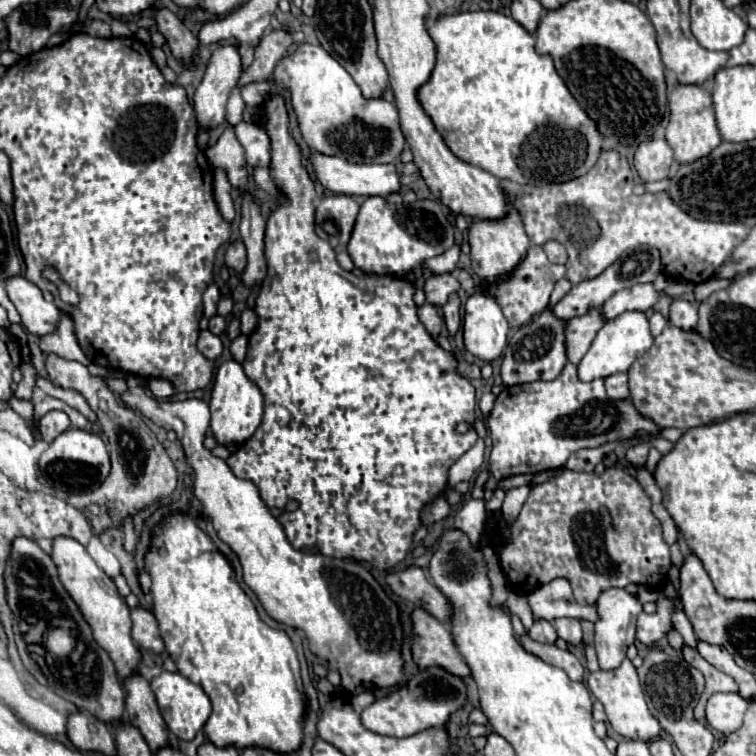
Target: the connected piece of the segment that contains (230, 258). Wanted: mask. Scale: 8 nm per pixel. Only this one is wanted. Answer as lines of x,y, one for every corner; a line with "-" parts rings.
232,242
226,250
226,266
242,272
246,268
246,248
242,242

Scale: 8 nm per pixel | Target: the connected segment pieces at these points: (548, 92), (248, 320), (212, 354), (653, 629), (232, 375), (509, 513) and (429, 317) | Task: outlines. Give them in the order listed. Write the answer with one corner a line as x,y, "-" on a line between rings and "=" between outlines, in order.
494,10
444,14
438,16
428,32
436,44
436,66
432,78
420,86
420,104
452,154
472,166
484,168
500,180
530,184
536,174
536,184
540,186
568,182
586,174
596,164
602,146
602,136
596,130
596,124
572,98
570,90
554,70
552,58
536,52
534,36
514,18
=
244,310
244,314
242,314
242,326
240,326
240,330
242,330
242,334
250,334
252,330
254,330
254,326
256,326
256,316
254,316
254,312
252,310
=
204,330
204,332
200,332
200,338
198,338
198,350
208,360
216,360
222,354
222,342
220,342
218,336
214,336
212,332
=
660,596
660,600
656,604
658,604
658,612
656,614
642,612
638,618
638,626
636,626
636,640
640,640
646,646
658,642
672,628
670,614
672,614
674,602
=
226,360
220,364
220,368
216,372
212,396
210,396
210,412
212,412
210,430
220,446
244,444
244,442
248,442
248,438
252,438
252,434
260,426
262,414
264,414
262,392
258,390
258,386
254,382
250,382
246,378
242,366
236,360
=
518,486
518,488
510,488
510,490
506,492
506,500
504,500
504,504
502,504
502,514
504,514
510,522
520,514
520,510
522,510
528,494
530,494
530,486
=
424,304
424,306
420,306
418,316
420,316
420,322
424,324
424,328
428,330
428,334
430,334
432,338
438,338
438,334
442,332
444,320
438,316
436,308
434,308
432,304

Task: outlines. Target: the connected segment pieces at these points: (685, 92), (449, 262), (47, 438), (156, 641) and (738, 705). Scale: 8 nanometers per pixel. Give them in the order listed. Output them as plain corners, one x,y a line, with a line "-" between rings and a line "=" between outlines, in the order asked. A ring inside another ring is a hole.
676,86
676,90
670,94
668,100
672,112
670,112
670,124
666,128
666,142
672,146
676,162
688,164
708,156
722,142
714,118
710,90
706,86
=
454,245
454,247
450,248
448,252
444,252
442,256
430,258
430,260
426,262
426,270
430,270
430,272
435,274
452,272
452,270
458,266
460,252
461,245
=
52,410
46,416
40,418
38,422
38,430
44,442
52,442
56,436
60,436
62,432
66,432
70,428
70,420
64,412
60,410
=
144,608
132,610
132,640
140,648
144,648
152,654
162,654
164,652
164,642
160,638
158,622
156,622
152,612
148,612
=
712,694
706,704
706,720
714,730
732,734
742,726
746,710
748,702
740,694

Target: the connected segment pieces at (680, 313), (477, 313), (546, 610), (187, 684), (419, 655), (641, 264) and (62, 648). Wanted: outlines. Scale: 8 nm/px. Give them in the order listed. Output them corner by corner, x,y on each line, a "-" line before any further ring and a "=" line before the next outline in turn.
676,298
670,304
670,324
682,328
682,330
696,330
698,324
698,312
692,302
=
474,294
466,302
464,344
480,360
496,360
506,348
508,322
500,304
488,294
=
556,578
540,588
536,588
528,596
528,604
532,608
534,620
556,620
556,618
578,618
596,622
598,610
596,606
580,606
574,596
568,580
=
162,670
156,678
152,678
150,686
152,686
152,692
156,696
156,702
160,706
160,712
162,712
162,718
164,718
168,730
172,734
176,734
180,740
194,740
194,736
204,728
204,724
212,712
206,692
198,684
192,684
190,680
186,680
182,674
178,674
178,672
172,674
166,670
=
414,610
412,622
414,622
414,632
416,632
416,640
412,646
414,662
420,668
440,666
448,670
450,674
456,674
458,678
468,680
470,668
462,660
462,654
458,652
450,626
436,620
424,610
=
638,248
638,250
628,250
624,252
610,268
606,268
600,276
592,278
592,280
586,280
586,282
580,282
580,284
574,284
572,290
556,304
552,306
552,314
556,314
556,318
568,322
576,316
584,316
588,314
590,310
598,310
602,308
602,304
616,292
624,290
624,288
630,288
634,284
646,284
646,282
654,282
656,276
662,272
662,264
660,264
660,256
658,256
658,250
654,248
=
24,536
14,538
10,556
6,560
4,584
6,584
6,600
14,614
14,628
12,628
14,642
18,646
24,668
40,684
52,688
56,694
70,700
78,710
90,712
102,722
120,722
124,714
124,690
122,690
122,682
116,676
114,662
108,656
108,652
94,640
90,624
84,620
84,616
80,614
80,608
62,586
52,558
34,540

